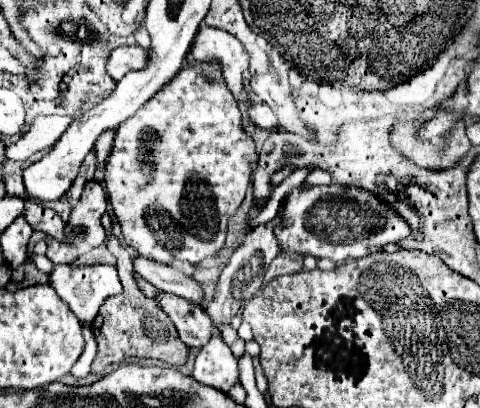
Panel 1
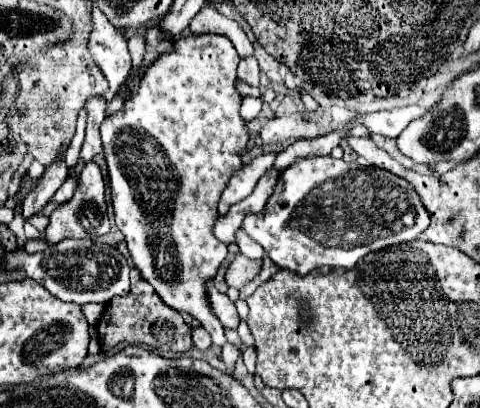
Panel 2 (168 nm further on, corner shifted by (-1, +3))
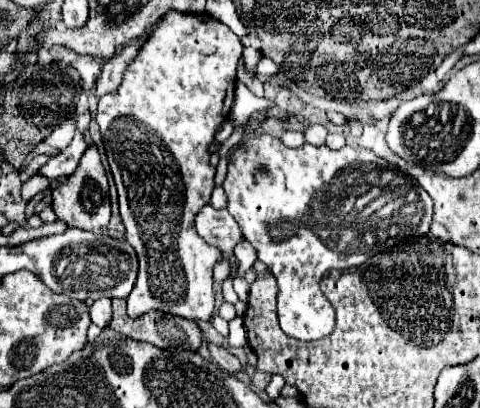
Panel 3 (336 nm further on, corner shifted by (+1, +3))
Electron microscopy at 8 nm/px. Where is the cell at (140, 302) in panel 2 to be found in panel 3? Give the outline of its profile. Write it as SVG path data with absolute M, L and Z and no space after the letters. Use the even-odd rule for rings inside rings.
M112 299L112 307L114 307L114 313L112 313L112 321L110 321L110 329L124 335L124 337L130 337L130 339L138 339L138 341L146 341L154 347L160 347L160 349L184 349L184 351L196 351L202 343L202 337L200 337L200 329L194 321L190 319L182 319L182 317L176 317L176 315L170 315L170 313L162 313L162 311L148 311L136 319L128 317L126 313L126 299Z

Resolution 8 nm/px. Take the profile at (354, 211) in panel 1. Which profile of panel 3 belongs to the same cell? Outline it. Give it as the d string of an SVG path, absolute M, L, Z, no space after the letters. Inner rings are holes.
M270 135L248 137L230 157L222 187L228 195L228 211L256 249L258 259L278 281L278 319L282 331L300 341L322 339L334 329L334 309L318 287L328 271L354 269L398 241L426 235L432 223L430 195L402 169L392 167L362 147L346 145L330 151L326 145L302 145L288 149L280 139Z

